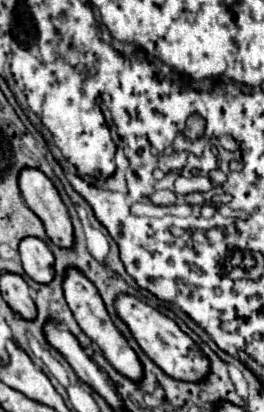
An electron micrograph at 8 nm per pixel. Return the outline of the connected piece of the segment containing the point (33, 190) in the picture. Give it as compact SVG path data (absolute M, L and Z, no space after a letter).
M26 168L24 172L20 172L20 190L26 204L44 222L50 240L60 248L72 248L74 246L72 220L54 184L40 170Z

